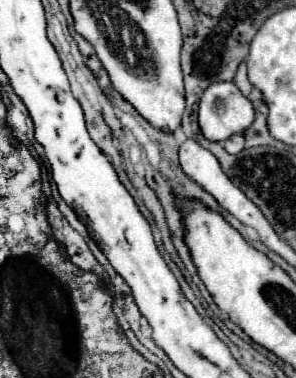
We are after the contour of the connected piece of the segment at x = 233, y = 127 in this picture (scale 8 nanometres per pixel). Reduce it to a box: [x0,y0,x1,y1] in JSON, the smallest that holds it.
[198,82,254,142]

